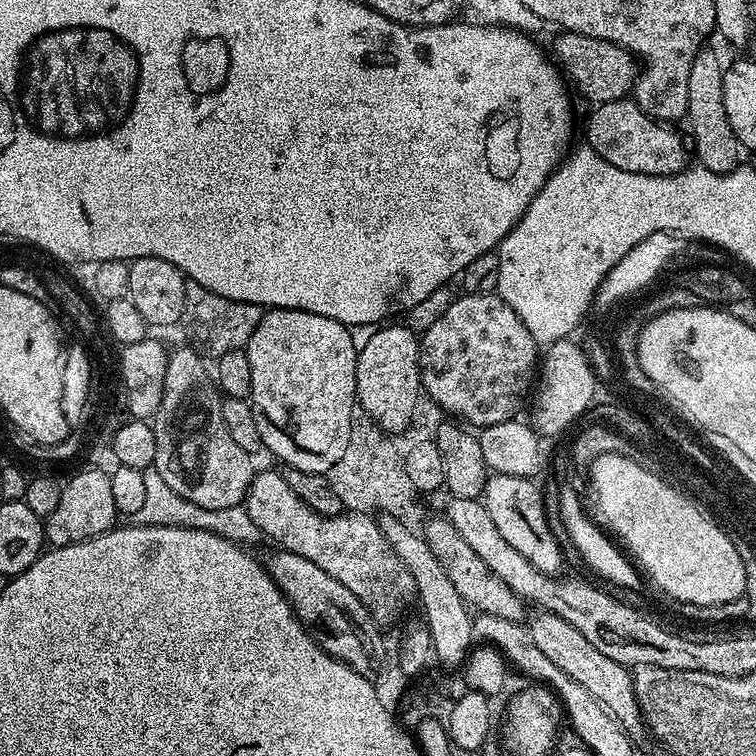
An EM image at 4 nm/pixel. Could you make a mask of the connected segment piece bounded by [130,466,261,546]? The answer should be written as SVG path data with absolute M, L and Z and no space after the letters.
M155 466L144 469L143 473L146 489L144 505L138 509L138 514L130 517L131 523L206 530L227 540L232 540L235 544L241 546L247 545L247 540L259 541L261 539L258 526L254 526L254 522L250 518L248 511L244 509L243 504L230 506L226 510L205 510L204 507L197 506L195 502L190 502L190 498L182 498L182 494L176 493L175 490L170 490L170 486L166 486L165 480L162 479L162 474L158 474Z

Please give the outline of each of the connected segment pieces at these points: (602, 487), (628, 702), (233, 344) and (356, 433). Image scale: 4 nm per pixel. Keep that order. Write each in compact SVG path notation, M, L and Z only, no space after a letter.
M604 456L604 460L599 460L596 464L596 477L592 480L590 491L596 499L596 508L604 519L603 527L627 549L631 559L643 569L646 576L648 571L649 578L666 595L681 600L681 605L696 604L702 607L734 602L743 597L746 570L725 529L710 516L698 514L693 508L687 508L684 500L674 498L666 490L662 490L662 485L655 484L652 476L641 473L636 464L628 464L628 460L616 460L616 456Z
M543 610L535 613L537 616L527 621L530 638L534 638L534 646L562 670L578 686L590 690L594 698L607 710L612 717L619 722L621 728L629 734L645 731L646 725L642 719L640 703L636 697L636 682L633 673L625 665L614 662L614 658L606 658L606 654L601 654L598 649L587 640L579 630L574 630L566 618L558 618L558 614Z
M185 279L184 285L186 306L182 329L184 328L185 334L188 335L187 343L205 358L230 354L230 350L247 349L265 309L258 304L222 298L222 294L214 294L214 290L206 290L206 286L190 279Z
M375 422L364 423L368 424L353 423L350 430L350 442L346 442L346 451L342 454L342 458L338 458L338 462L334 462L334 466L330 466L330 470L326 473L330 486L334 486L334 494L338 494L338 498L342 498L345 509L393 516L398 518L398 522L402 522L407 528L419 529L422 517L420 518L416 513L416 504L412 498L412 496L414 497L414 489L410 477L406 474L402 448L392 441L395 439L385 432L379 424Z

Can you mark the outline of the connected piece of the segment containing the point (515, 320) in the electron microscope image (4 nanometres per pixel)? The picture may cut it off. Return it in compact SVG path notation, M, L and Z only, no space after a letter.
M487 292L481 296L460 294L453 299L450 310L430 326L420 337L420 387L440 408L449 412L449 417L463 422L476 430L483 430L517 419L520 407L530 396L534 377L538 372L538 345L526 330L522 318L499 294Z

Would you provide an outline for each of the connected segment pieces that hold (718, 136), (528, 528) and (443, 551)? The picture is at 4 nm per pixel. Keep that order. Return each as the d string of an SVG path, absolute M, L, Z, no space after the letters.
M705 46L694 58L694 66L690 66L690 95L687 96L688 124L687 135L690 137L690 148L698 159L699 167L711 172L732 172L741 167L740 152L742 145L734 134L734 126L730 126L730 118L726 118L726 98L724 97L725 65L720 65L720 56Z
M495 473L484 487L482 502L502 538L538 570L555 575L561 569L562 552L548 524L542 494L535 484L529 477Z
M436 514L436 517L425 521L422 535L430 550L433 551L434 558L441 563L442 570L453 583L454 590L458 591L458 596L463 598L468 607L477 613L493 614L496 618L505 618L510 621L523 623L527 619L528 608L525 601L514 594L510 586L507 586L502 578L489 569L486 562L482 561L482 558L467 545L467 541L464 541L462 534L458 533L453 523L443 515Z

